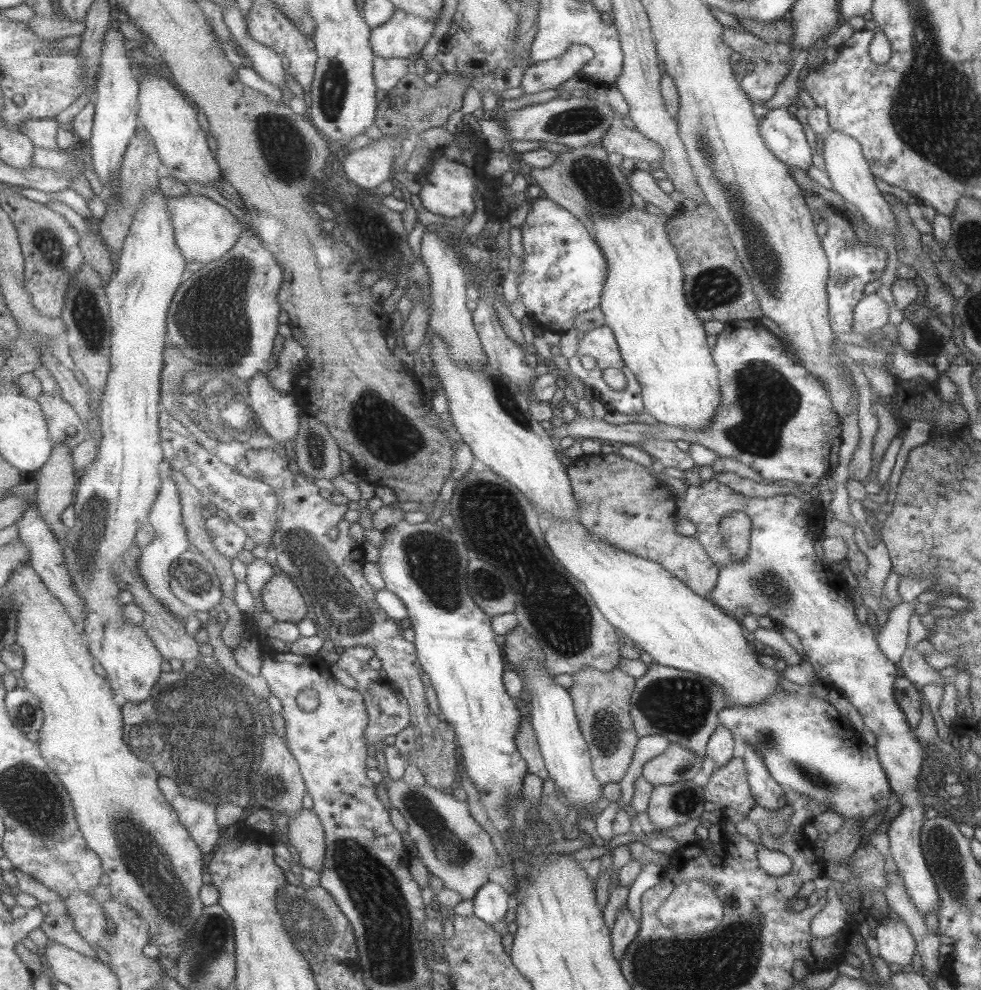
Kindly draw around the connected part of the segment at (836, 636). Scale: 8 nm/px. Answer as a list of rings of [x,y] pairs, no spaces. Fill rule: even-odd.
[[[711,478],[701,482],[700,486],[686,484],[684,495],[675,497],[676,519],[686,518],[695,524],[695,535],[703,551],[719,568],[717,583],[710,593],[709,600],[721,610],[731,614],[743,607],[752,616],[768,616],[778,628],[789,628],[798,636],[803,652],[809,661],[817,679],[823,682],[827,689],[835,689],[843,693],[847,700],[861,715],[864,725],[873,732],[876,738],[874,749],[879,764],[887,775],[890,791],[897,795],[897,802],[904,805],[897,816],[888,824],[886,834],[891,858],[896,864],[898,876],[903,880],[907,896],[915,904],[918,912],[925,915],[939,908],[939,895],[935,891],[935,883],[921,850],[921,823],[924,813],[920,791],[917,790],[917,778],[920,766],[923,764],[924,750],[913,735],[913,729],[907,724],[901,708],[895,702],[893,683],[895,680],[895,664],[890,662],[880,651],[875,640],[875,631],[871,631],[867,623],[863,624],[855,616],[852,604],[852,583],[843,573],[832,572],[830,568],[820,563],[813,548],[817,539],[823,539],[824,514],[826,509],[817,500],[807,502],[795,495],[774,495],[760,498],[749,497],[731,490],[726,485]],[[729,512],[743,512],[751,521],[751,533],[746,558],[735,563],[730,558],[729,548],[718,532],[719,520]]]

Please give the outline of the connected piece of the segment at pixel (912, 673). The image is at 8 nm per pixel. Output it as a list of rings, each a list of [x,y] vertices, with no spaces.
[[[908,648],[901,656],[899,670],[901,676],[907,678],[914,685],[920,687],[925,684],[937,684],[937,686],[945,685],[945,678],[941,677],[937,671],[930,668],[923,657],[921,657],[914,648]]]

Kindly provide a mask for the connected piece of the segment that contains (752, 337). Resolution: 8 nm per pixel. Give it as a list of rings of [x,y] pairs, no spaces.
[[[758,320],[730,321],[725,323],[721,332],[716,335],[715,344],[710,353],[711,359],[717,367],[721,400],[713,412],[711,424],[707,428],[703,428],[701,432],[689,430],[689,428],[675,428],[675,426],[667,426],[667,424],[659,422],[655,425],[634,422],[615,425],[595,416],[587,417],[577,413],[571,422],[562,424],[560,427],[555,426],[551,431],[553,438],[556,442],[561,438],[567,438],[567,436],[575,440],[577,438],[592,438],[614,446],[621,443],[637,446],[645,437],[655,437],[655,439],[673,442],[685,440],[689,444],[701,444],[717,453],[719,457],[735,458],[737,462],[755,470],[759,476],[775,483],[817,484],[821,476],[829,476],[833,468],[839,464],[841,418],[832,409],[826,390],[814,376],[811,376],[810,372],[803,368],[798,358],[782,342],[781,338],[769,332]]]

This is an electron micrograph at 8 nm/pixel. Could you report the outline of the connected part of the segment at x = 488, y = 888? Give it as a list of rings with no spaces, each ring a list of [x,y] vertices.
[[[489,881],[473,899],[473,914],[488,925],[497,926],[507,916],[513,902],[512,894],[499,884]]]

